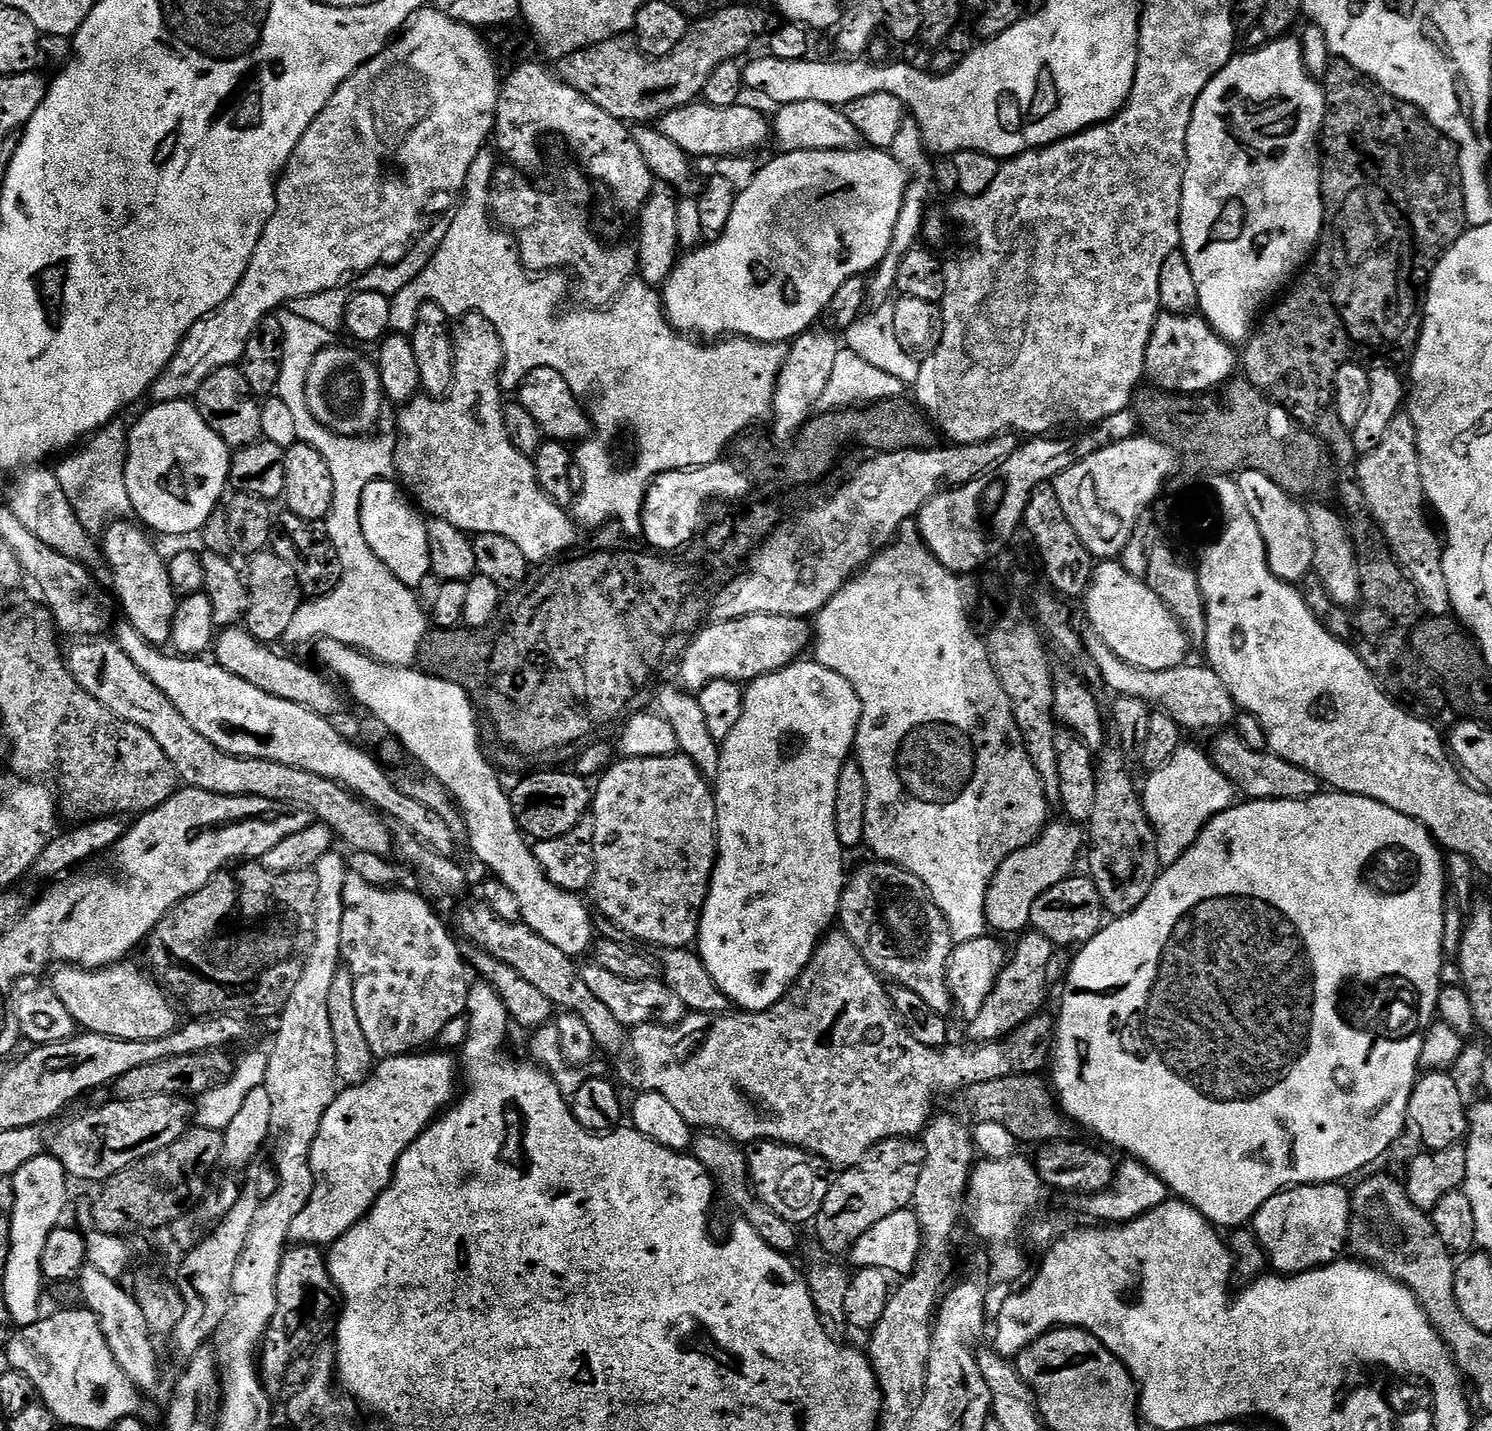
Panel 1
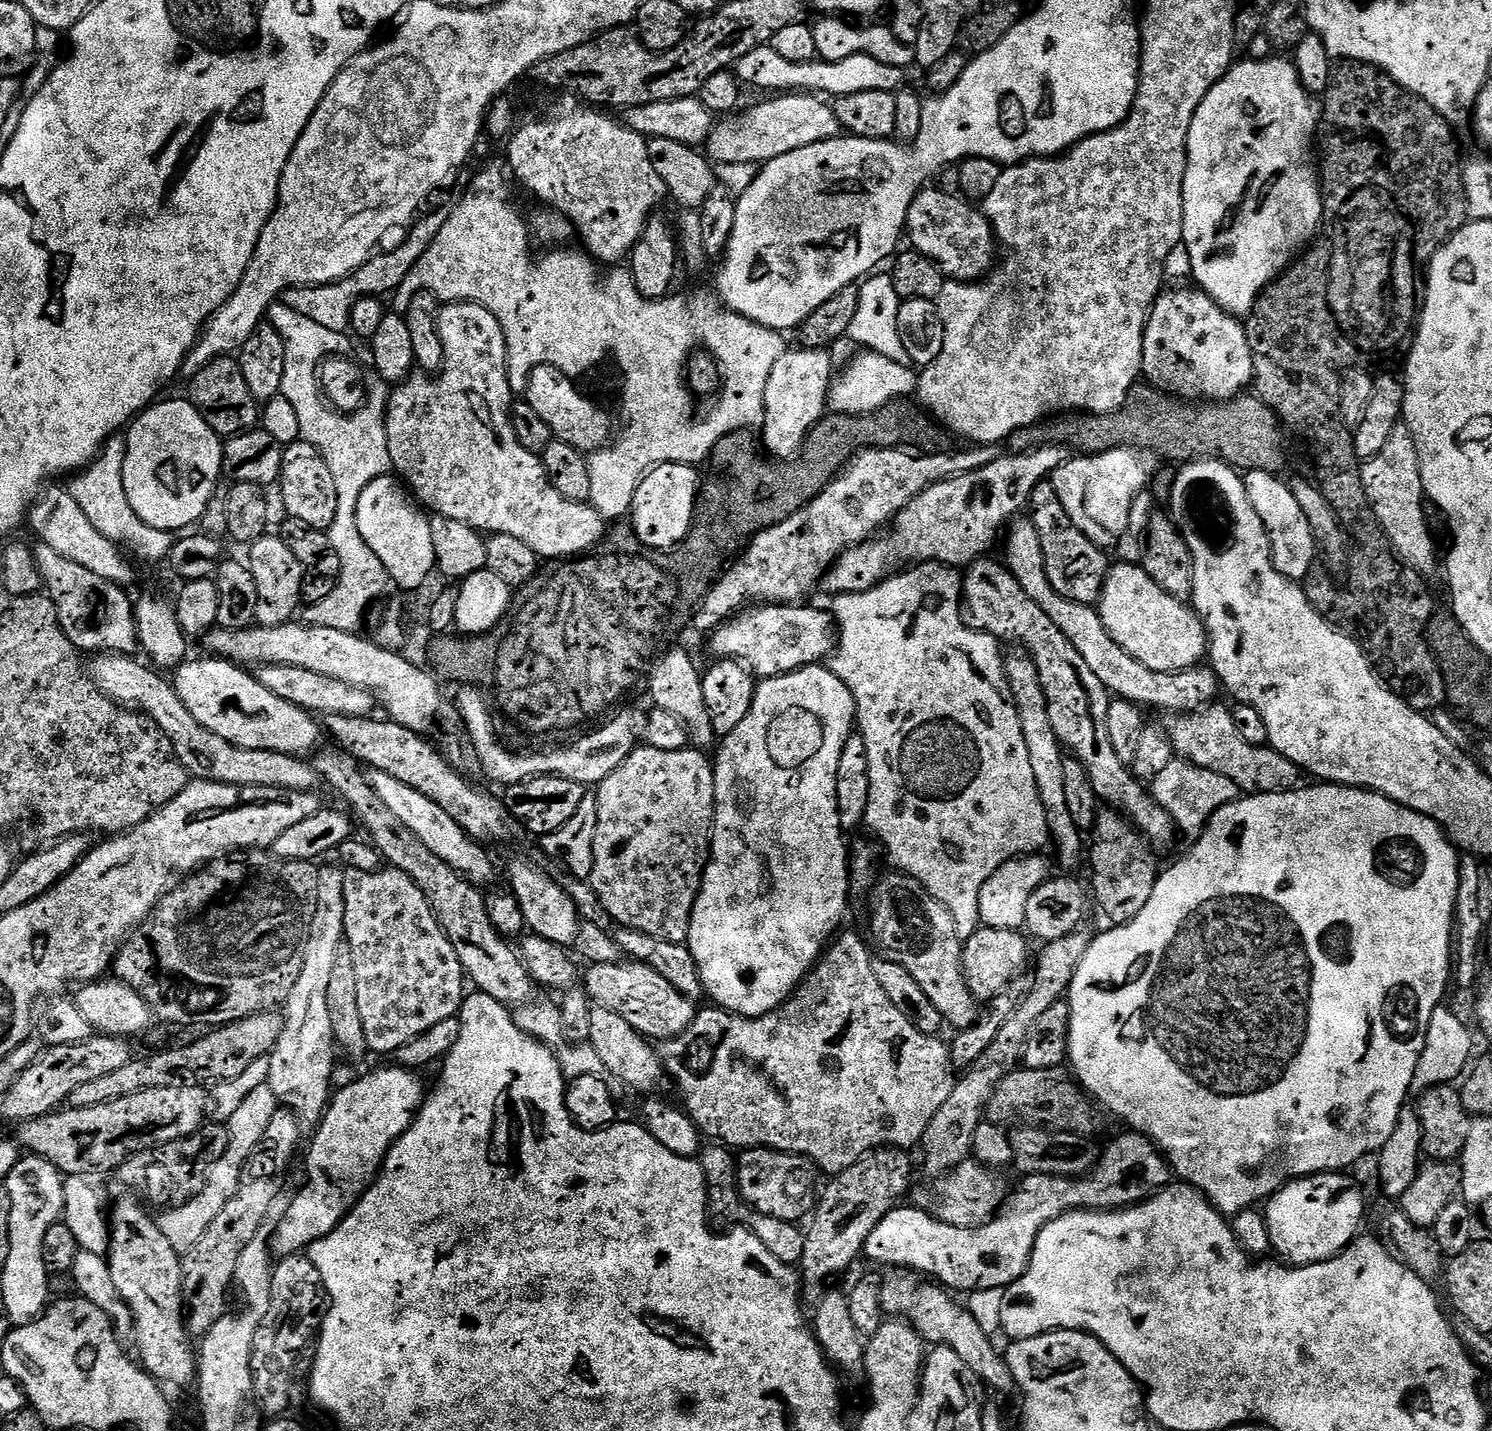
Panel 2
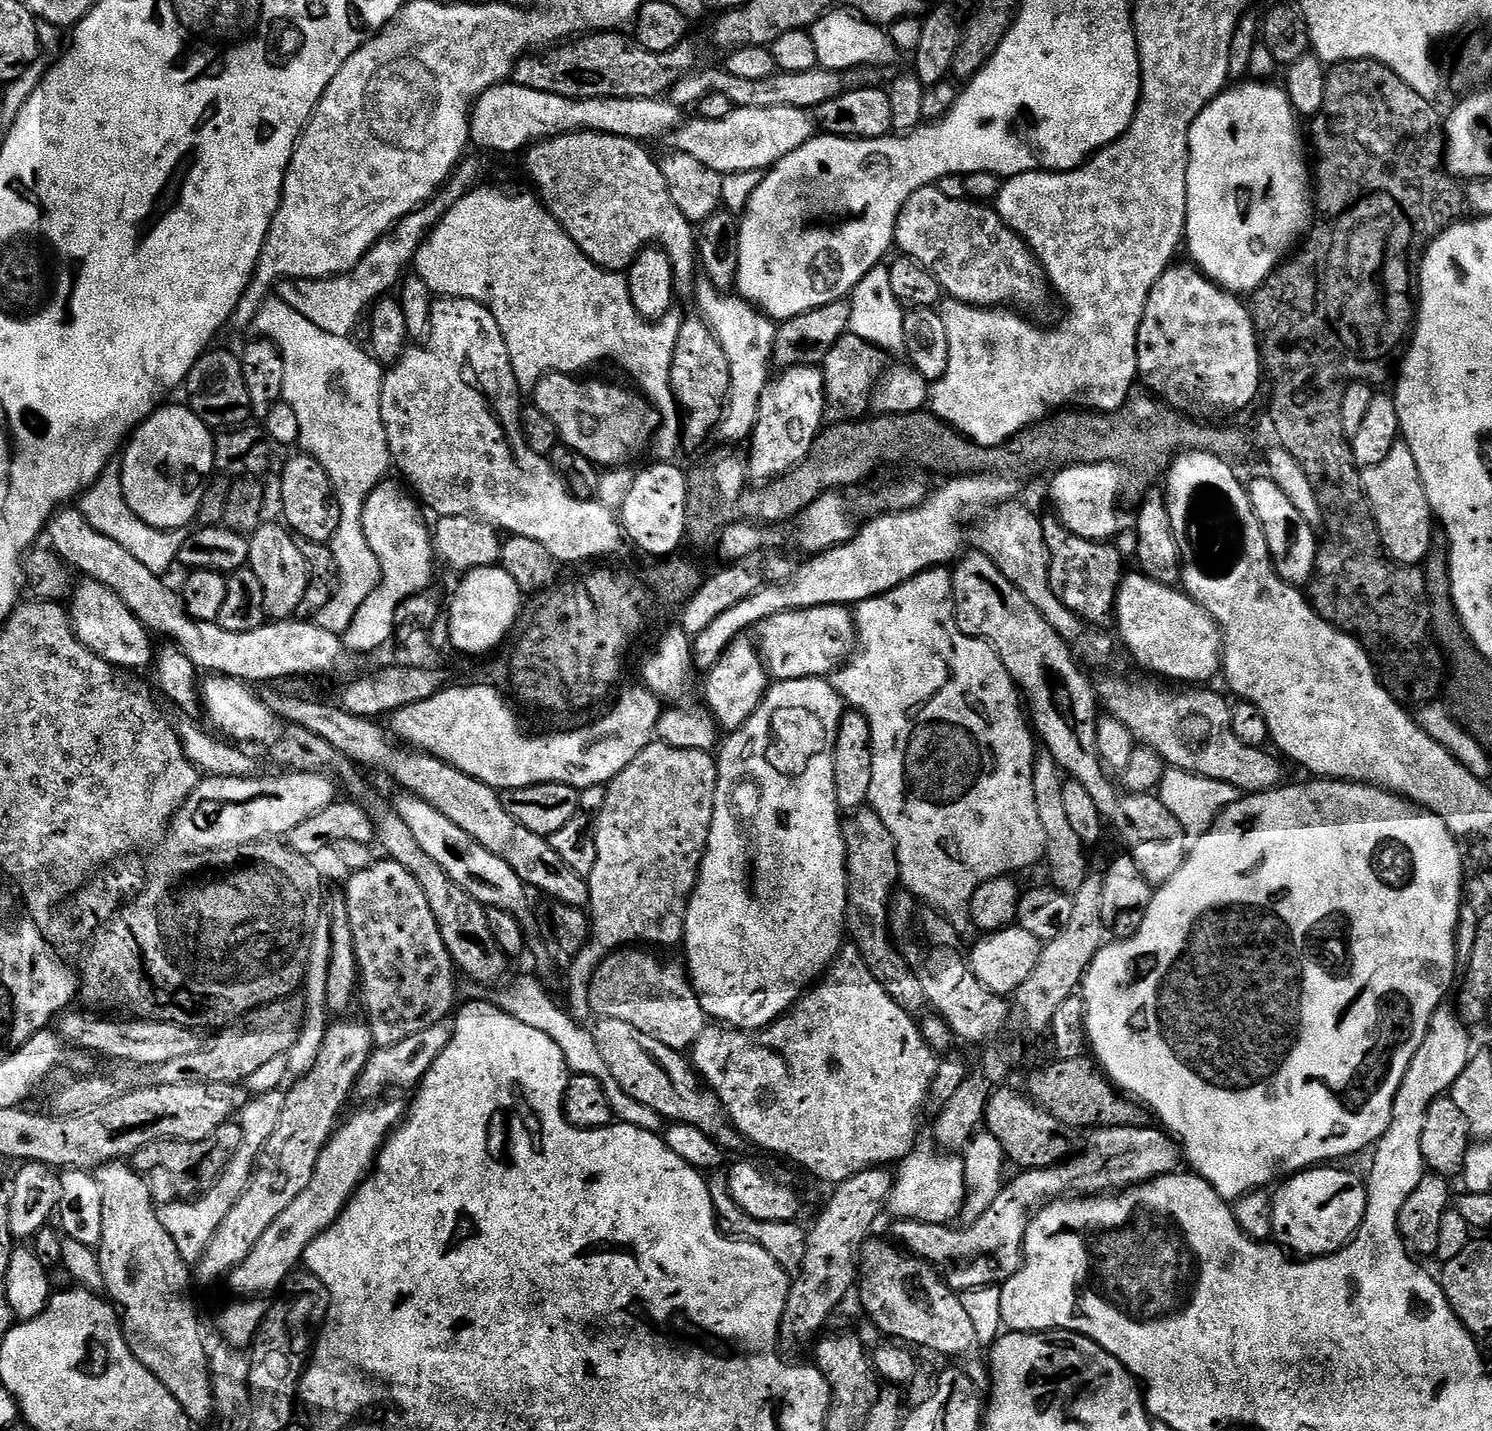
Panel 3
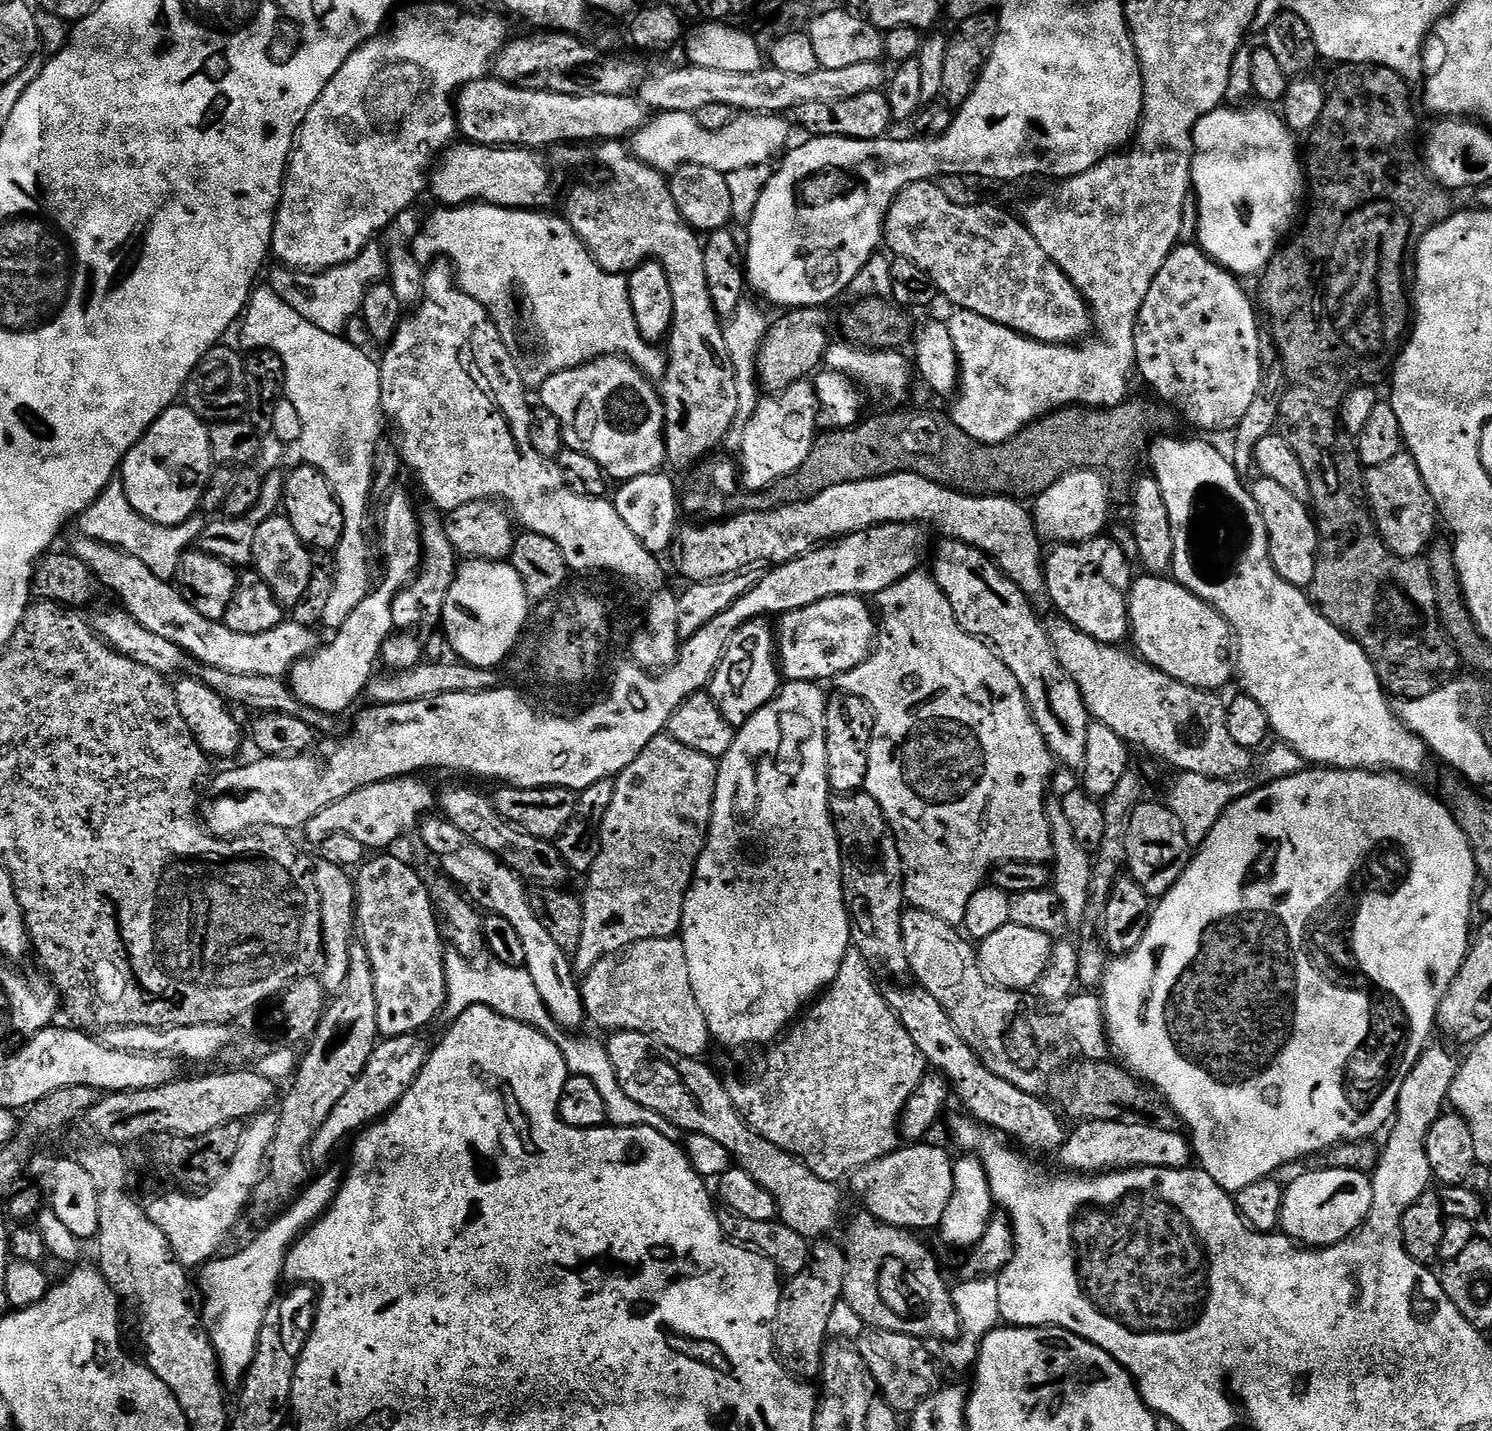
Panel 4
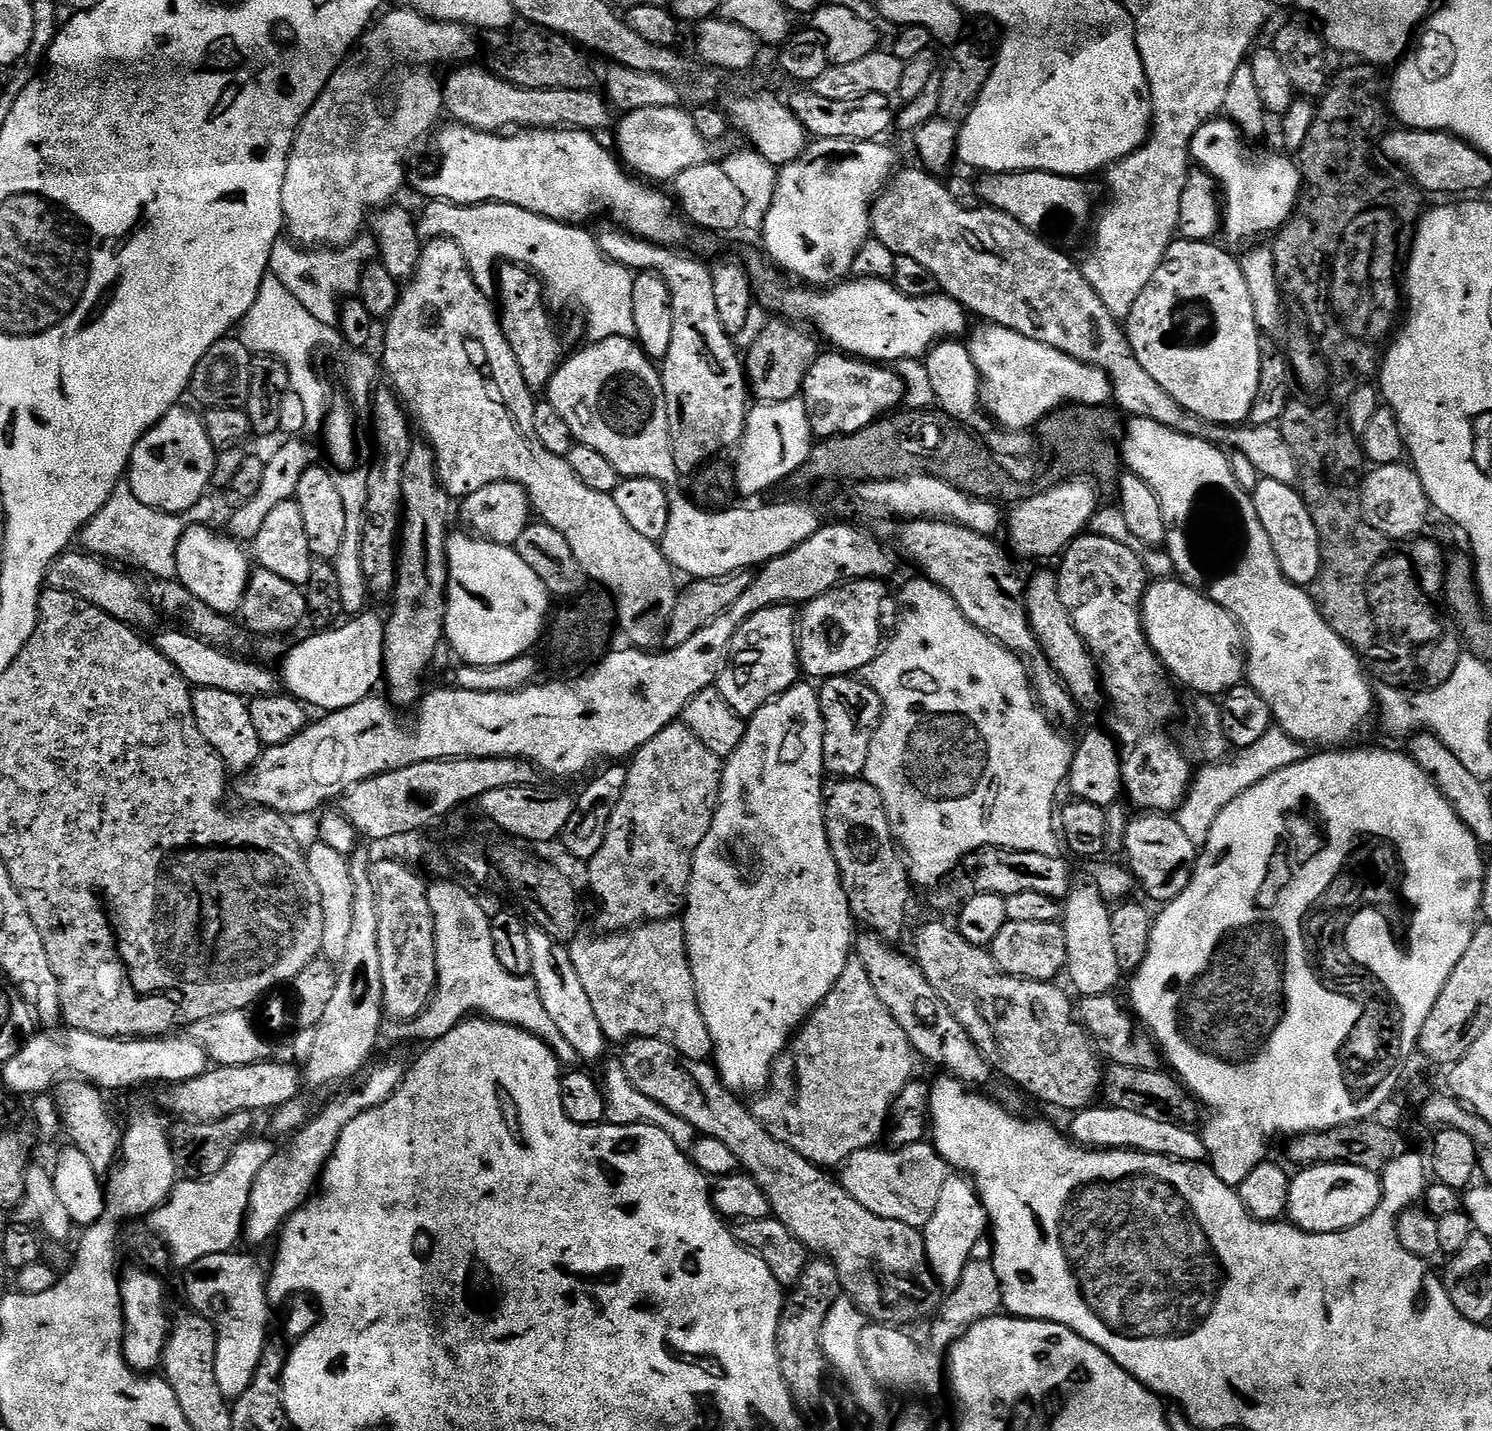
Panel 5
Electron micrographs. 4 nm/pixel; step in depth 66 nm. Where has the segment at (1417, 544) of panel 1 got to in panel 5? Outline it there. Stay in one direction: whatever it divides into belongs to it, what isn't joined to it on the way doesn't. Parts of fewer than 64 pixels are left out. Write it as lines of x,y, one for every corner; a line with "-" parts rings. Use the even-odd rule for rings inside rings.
1411,463
1381,464
1358,484
1360,505
1368,525
1375,533
1392,542
1412,542
1428,524
1428,495

